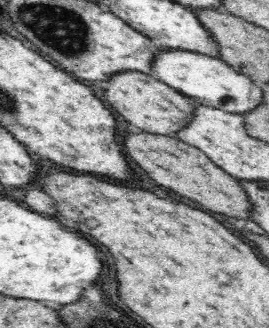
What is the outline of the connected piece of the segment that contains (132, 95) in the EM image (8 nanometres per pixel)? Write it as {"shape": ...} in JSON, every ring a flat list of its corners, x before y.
{"shape":[[121,71,111,75,103,89,103,96,109,108,114,108,125,121,157,136,177,137,177,131,187,126,195,116,195,107,187,96,149,73]]}

